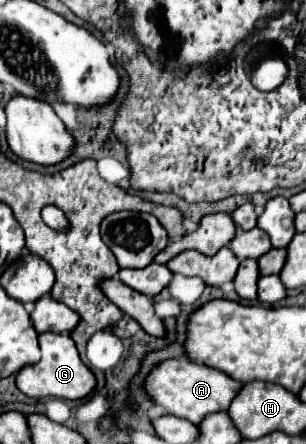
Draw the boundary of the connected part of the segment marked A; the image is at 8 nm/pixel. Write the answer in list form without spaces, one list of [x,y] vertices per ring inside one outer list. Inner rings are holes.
[[[169,359],[169,361],[159,363],[145,383],[145,389],[153,397],[155,405],[161,405],[167,409],[169,415],[187,419],[195,425],[199,425],[199,421],[203,421],[207,413],[227,411],[233,397],[239,393],[241,387],[243,387],[241,381],[231,379],[219,369],[211,369],[207,365],[199,365],[187,359]]]

